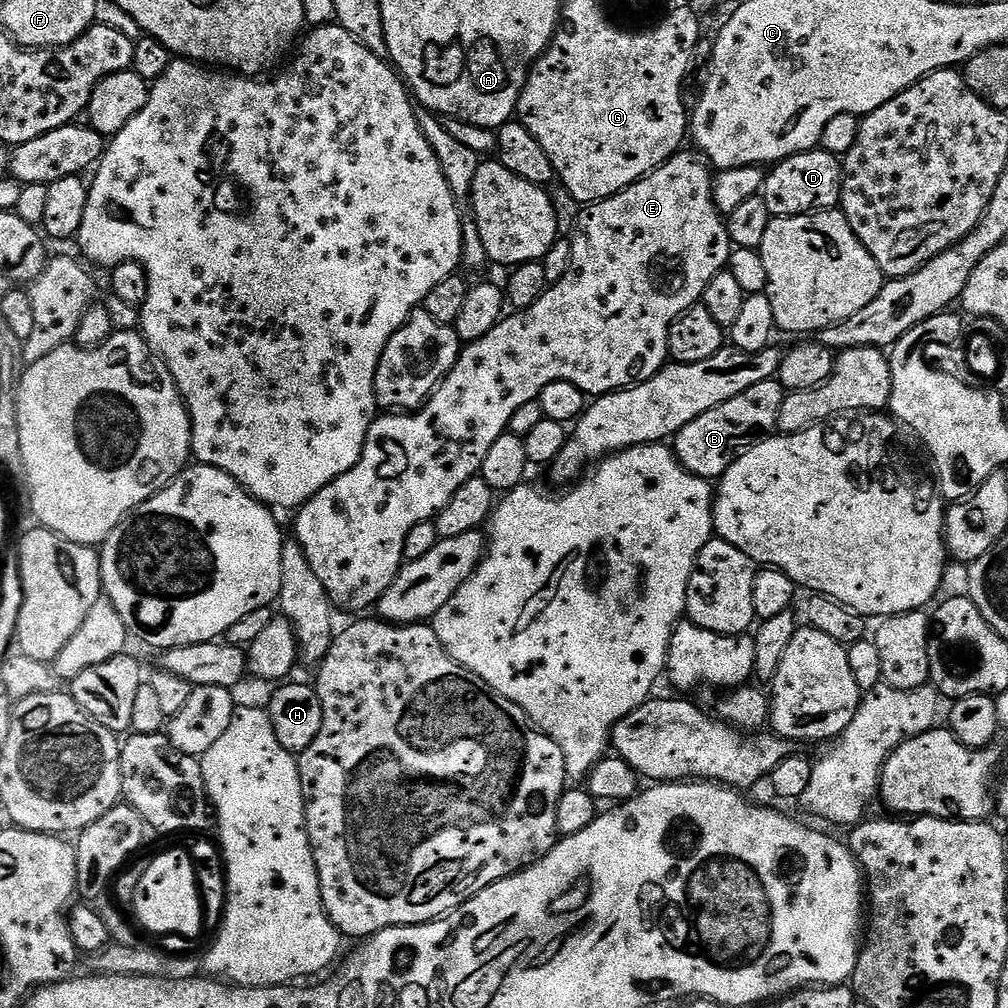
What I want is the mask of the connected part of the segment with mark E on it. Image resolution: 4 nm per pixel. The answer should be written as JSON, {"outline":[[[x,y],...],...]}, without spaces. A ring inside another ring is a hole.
{"outline":[[[681,150],[676,155],[670,157],[665,164],[655,168],[650,174],[646,174],[638,182],[634,182],[626,190],[622,190],[618,194],[614,194],[610,198],[600,200],[596,204],[587,205],[581,211],[580,218],[576,223],[575,233],[571,237],[572,242],[572,261],[570,262],[570,270],[566,270],[566,274],[556,284],[551,285],[542,294],[542,298],[538,298],[538,302],[534,302],[534,306],[517,311],[515,314],[505,315],[504,319],[500,321],[498,326],[494,326],[494,330],[490,330],[490,334],[486,334],[481,340],[473,340],[465,343],[460,349],[460,356],[456,360],[456,365],[450,370],[448,377],[439,384],[438,387],[429,396],[428,401],[425,402],[424,407],[419,410],[404,410],[399,414],[380,414],[373,420],[370,430],[366,434],[366,442],[362,446],[362,458],[358,458],[358,462],[350,470],[346,470],[346,474],[342,474],[334,482],[330,482],[330,486],[326,486],[322,490],[318,490],[318,494],[314,494],[314,498],[307,500],[303,508],[295,513],[296,516],[296,532],[294,532],[294,539],[302,546],[302,550],[306,554],[306,558],[310,558],[310,566],[314,566],[314,574],[318,574],[318,579],[322,582],[322,586],[326,586],[326,594],[332,600],[333,605],[337,609],[340,608],[344,612],[360,612],[356,614],[364,614],[364,612],[371,609],[380,599],[382,594],[396,581],[396,576],[399,574],[402,565],[405,563],[404,547],[406,546],[406,534],[410,534],[410,530],[414,530],[414,526],[418,526],[418,522],[426,522],[432,520],[437,512],[442,510],[442,506],[446,506],[446,502],[450,502],[450,498],[454,498],[454,493],[458,490],[458,486],[462,486],[462,482],[466,482],[471,476],[479,473],[482,462],[486,458],[486,453],[490,451],[490,446],[494,446],[494,442],[498,442],[498,438],[508,431],[508,423],[510,418],[514,418],[514,410],[518,410],[518,406],[526,406],[526,402],[531,400],[539,400],[541,390],[550,382],[574,382],[574,386],[578,386],[578,390],[582,390],[589,397],[595,398],[604,396],[607,392],[619,392],[622,388],[632,388],[635,384],[646,382],[650,378],[654,378],[654,374],[658,374],[661,368],[665,367],[666,361],[669,359],[668,354],[668,331],[675,320],[679,318],[686,310],[690,310],[690,306],[701,303],[706,286],[710,286],[710,278],[714,278],[714,274],[725,271],[728,267],[728,259],[733,250],[733,242],[728,233],[728,225],[725,217],[721,216],[719,210],[714,206],[714,198],[712,197],[712,177],[713,173],[710,171],[709,165],[695,151],[687,152]]]}

